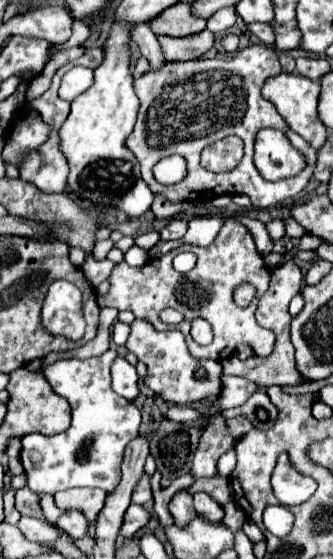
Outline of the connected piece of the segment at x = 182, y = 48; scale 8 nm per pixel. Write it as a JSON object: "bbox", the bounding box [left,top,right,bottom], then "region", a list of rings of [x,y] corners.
{"bbox":[158,29,214,61],"region":[[[204,29],[188,37],[158,37],[158,41],[168,61],[188,61],[200,57],[214,45],[214,33]]]}

